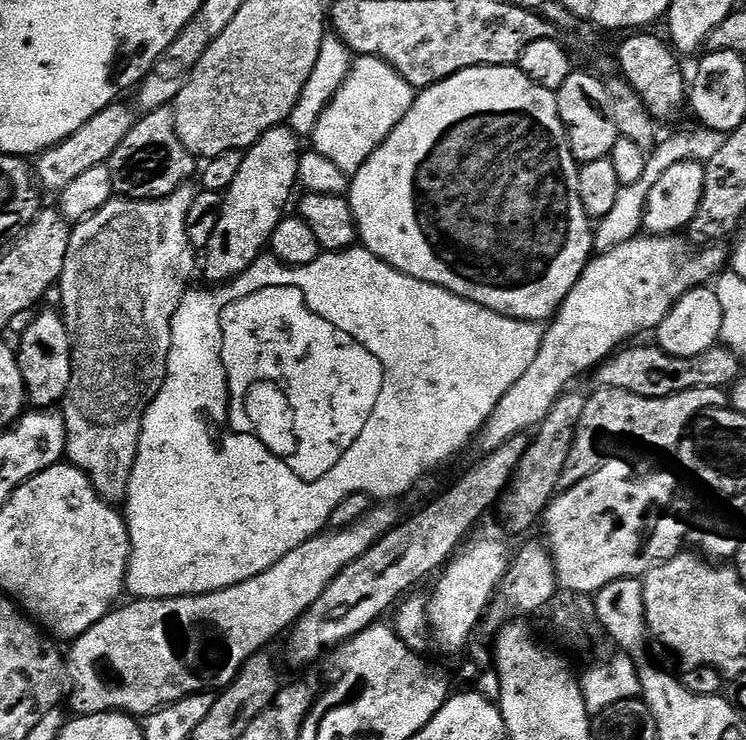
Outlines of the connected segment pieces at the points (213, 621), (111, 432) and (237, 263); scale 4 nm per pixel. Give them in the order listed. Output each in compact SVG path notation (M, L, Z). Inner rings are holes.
M372 506L369 507L368 513L365 514L358 522L354 522L348 528L329 531L327 534L321 534L310 538L306 542L302 542L302 546L298 546L298 550L290 550L290 554L286 554L286 558L278 558L278 562L274 562L274 566L270 566L270 570L262 570L262 574L258 574L254 578L250 578L246 582L238 582L229 588L223 588L220 592L207 592L201 596L175 596L169 600L137 600L133 599L132 604L128 604L125 608L117 607L115 610L103 616L97 624L90 626L90 630L86 630L75 640L71 641L69 652L66 652L66 684L70 691L66 696L67 707L73 708L73 713L81 716L89 716L90 714L98 714L99 712L127 712L133 718L143 718L149 716L151 712L157 712L166 704L173 704L187 696L193 696L195 692L212 692L213 690L223 690L232 683L240 674L240 668L245 664L254 653L267 649L268 643L275 638L276 635L287 633L292 625L299 620L302 614L306 614L306 610L310 610L310 606L314 606L314 602L318 602L318 598L322 598L322 594L326 590L326 586L330 586L330 582L334 582L334 578L346 566L350 566L350 562L354 562L358 558L362 558L362 554L366 554L366 550L370 550L370 546L384 537L391 528L396 527L398 523L398 515L392 506Z
M186 183L174 194L165 196L163 200L130 200L127 198L113 198L103 204L92 216L79 221L73 227L70 238L70 250L66 250L66 266L60 275L58 293L60 292L60 304L62 315L66 322L66 330L70 334L72 343L72 373L70 374L70 390L66 390L62 401L62 411L66 422L66 460L78 470L90 478L94 490L107 504L116 506L128 499L128 487L130 486L130 474L134 470L134 462L140 445L140 435L144 429L144 415L154 402L154 398L162 390L164 379L168 373L168 359L170 358L170 346L172 345L172 320L176 316L178 306L182 303L184 295L190 290L188 279L196 268L197 253L192 247L190 238L186 234L186 214L190 210L190 202L194 202L197 189L191 183Z
M291 127L271 128L257 144L244 152L242 170L234 178L227 192L223 193L224 205L218 218L218 226L206 249L208 269L204 276L216 286L231 282L242 275L255 260L261 259L260 252L269 247L278 222L284 219L292 187L297 187L298 162L302 155L301 137Z

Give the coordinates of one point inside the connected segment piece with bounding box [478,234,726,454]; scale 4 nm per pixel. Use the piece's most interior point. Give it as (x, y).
(630, 288)

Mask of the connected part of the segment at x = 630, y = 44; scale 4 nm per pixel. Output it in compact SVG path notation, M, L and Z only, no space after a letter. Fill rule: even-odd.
M628 34L620 44L620 64L618 60L618 72L623 79L627 80L630 86L634 86L636 93L646 102L650 114L656 117L657 121L664 122L667 116L672 116L680 107L686 104L686 72L680 69L677 53L667 43L664 44L656 36L644 36L648 34Z

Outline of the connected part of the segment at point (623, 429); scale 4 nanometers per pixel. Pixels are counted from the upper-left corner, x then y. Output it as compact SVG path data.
M600 388L591 393L586 402L586 410L582 410L582 418L576 427L576 437L570 450L570 458L566 462L566 470L562 470L561 489L573 488L582 478L589 476L599 468L609 455L611 448L633 440L636 444L645 444L648 448L657 448L660 452L679 449L680 439L684 437L692 420L708 408L729 407L728 393L722 388L695 388L682 390L678 394L670 394L666 398L642 398L638 394L630 394L626 390Z

